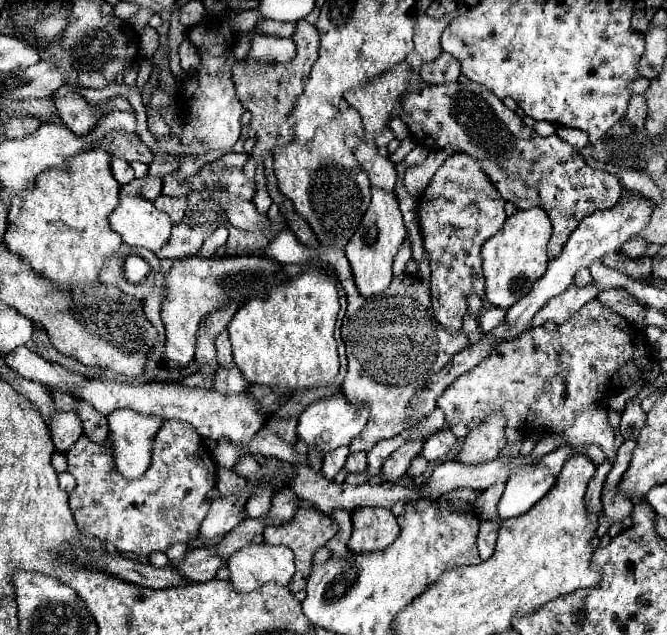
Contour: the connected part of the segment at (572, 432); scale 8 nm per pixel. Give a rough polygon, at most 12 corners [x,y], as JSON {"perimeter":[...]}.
{"perimeter":[[590,405],[572,427],[564,445],[596,443],[616,463],[618,447],[604,407]]}

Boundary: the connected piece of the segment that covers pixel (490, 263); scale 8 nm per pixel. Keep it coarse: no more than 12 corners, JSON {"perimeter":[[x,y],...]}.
{"perimeter":[[544,209],[516,211],[482,245],[486,299],[508,309],[548,265]]}

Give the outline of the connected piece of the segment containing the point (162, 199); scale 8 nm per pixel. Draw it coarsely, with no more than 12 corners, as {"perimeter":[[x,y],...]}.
{"perimeter":[[160,195],[154,205],[180,223],[188,205],[186,197]]}

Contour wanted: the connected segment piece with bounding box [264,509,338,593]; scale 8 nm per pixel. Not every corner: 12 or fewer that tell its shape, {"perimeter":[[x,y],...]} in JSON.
{"perimeter":[[298,509],[284,527],[266,527],[268,545],[294,553],[292,593],[306,587],[316,549],[338,525],[316,509]]}

